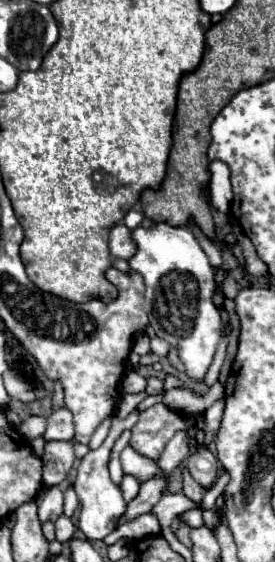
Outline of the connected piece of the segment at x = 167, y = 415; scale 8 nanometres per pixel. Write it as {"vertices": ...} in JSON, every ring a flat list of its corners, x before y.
{"vertices":[[156,403,144,413,140,413,138,423,132,427,130,445,140,455,154,459,154,457,160,457,166,443,174,437,176,431,188,433,186,415,170,409,164,403]]}

